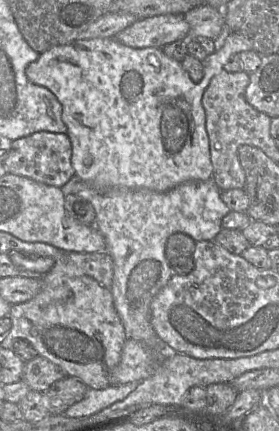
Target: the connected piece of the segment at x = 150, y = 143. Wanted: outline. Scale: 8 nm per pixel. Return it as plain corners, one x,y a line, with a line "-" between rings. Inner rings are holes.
230,33
222,48
213,54
207,55
202,61
203,77
199,83
194,83
188,72
182,67
181,62
166,56
161,48
132,48
120,43
114,37
75,40
69,44
56,46
41,53
36,61
28,64
26,75
31,82
49,89
61,103
62,120
67,126
67,135
72,144
71,164
76,175
98,190
126,187
166,192
185,182
212,180
213,167
210,159
209,139
205,126
206,116
202,105
202,97
210,80
223,70
224,65
233,55
252,50
252,42
249,39

